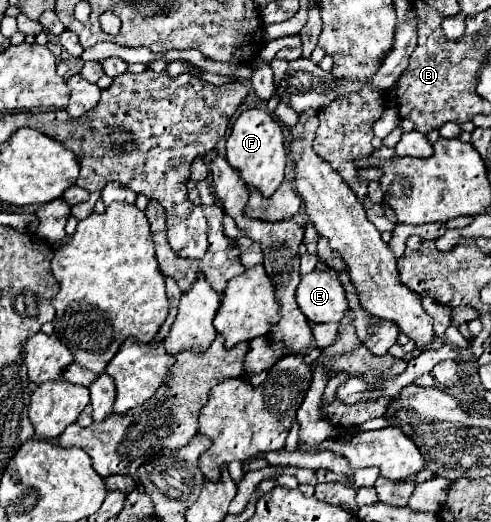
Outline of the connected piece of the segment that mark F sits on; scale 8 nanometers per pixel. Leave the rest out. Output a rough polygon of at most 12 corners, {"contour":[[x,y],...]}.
{"contour":[[244,110],[226,160],[248,186],[272,196],[288,160],[282,126]]}

